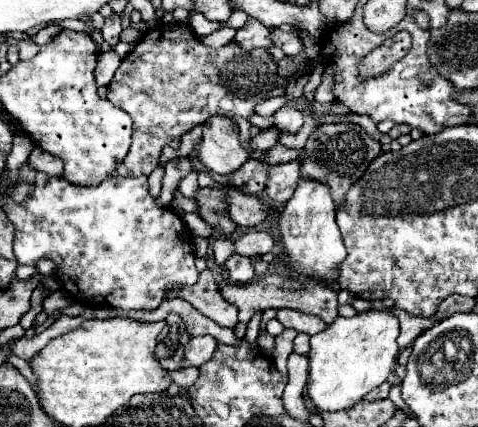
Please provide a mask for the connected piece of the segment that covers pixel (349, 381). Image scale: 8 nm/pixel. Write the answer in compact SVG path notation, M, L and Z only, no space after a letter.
M359 312L353 318L335 318L323 332L311 336L309 396L319 410L345 410L381 386L393 372L399 356L399 318L393 312Z

